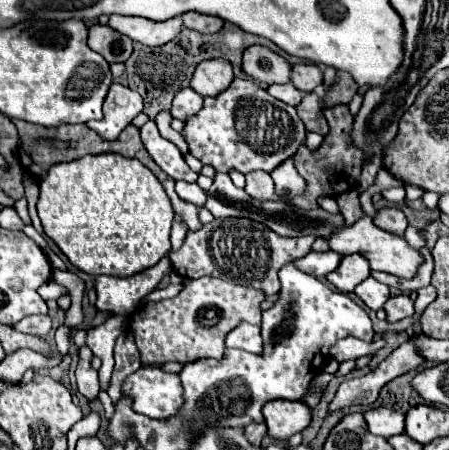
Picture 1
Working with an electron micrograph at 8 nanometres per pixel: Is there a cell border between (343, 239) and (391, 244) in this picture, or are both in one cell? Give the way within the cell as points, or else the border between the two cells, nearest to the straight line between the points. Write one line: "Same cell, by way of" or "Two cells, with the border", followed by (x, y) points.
Same cell, by way of (344, 237)

